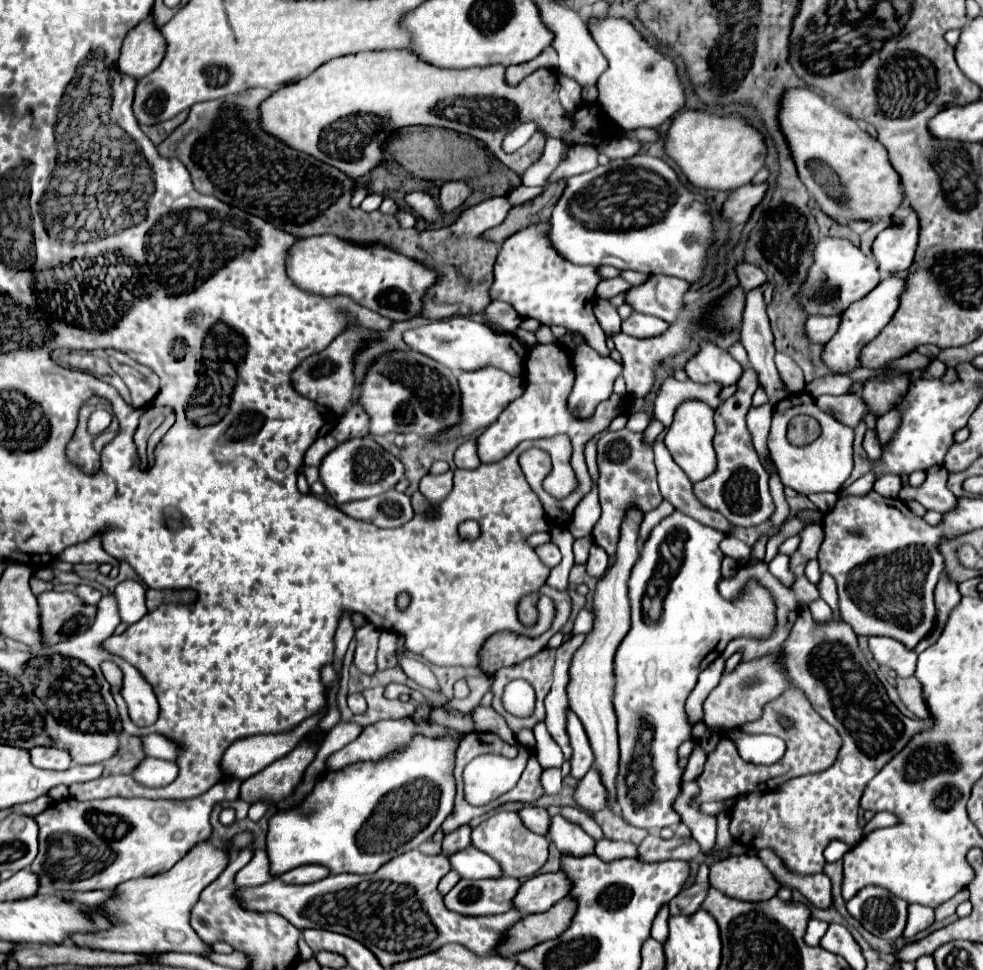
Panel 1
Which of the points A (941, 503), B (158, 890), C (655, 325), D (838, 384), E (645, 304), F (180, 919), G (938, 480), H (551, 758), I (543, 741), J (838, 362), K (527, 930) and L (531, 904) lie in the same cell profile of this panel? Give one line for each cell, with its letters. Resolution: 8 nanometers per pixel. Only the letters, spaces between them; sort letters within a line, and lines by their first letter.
A G
B F
C
D
E
H I
J
K
L

